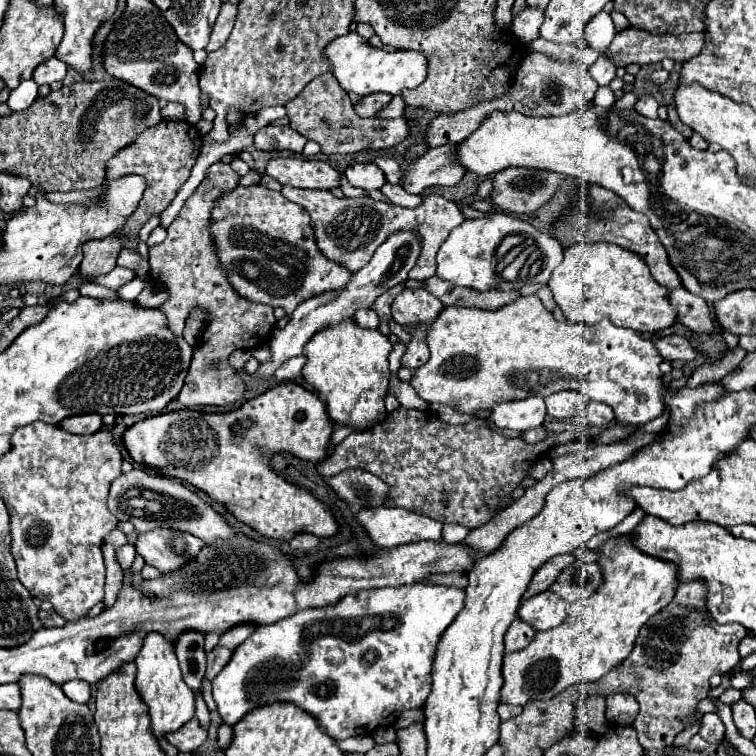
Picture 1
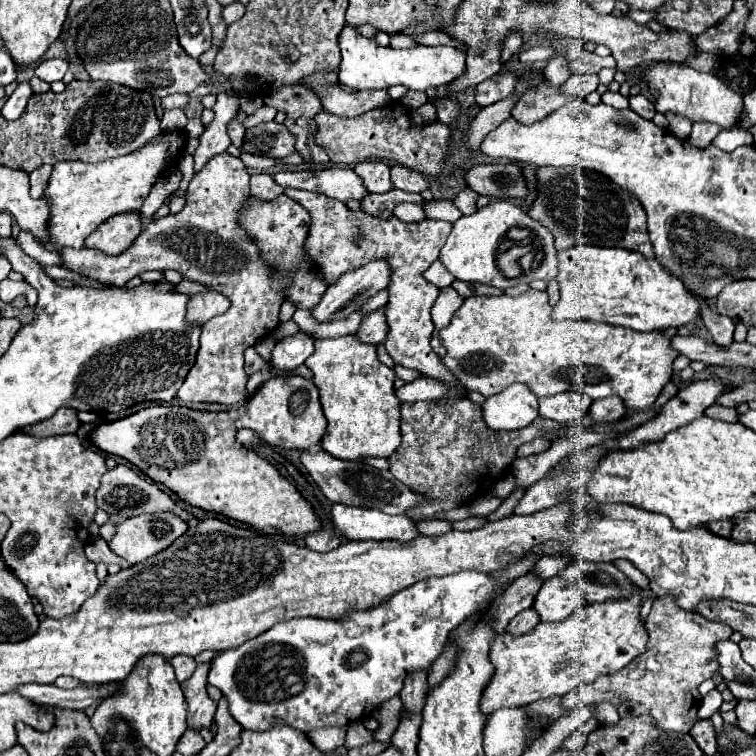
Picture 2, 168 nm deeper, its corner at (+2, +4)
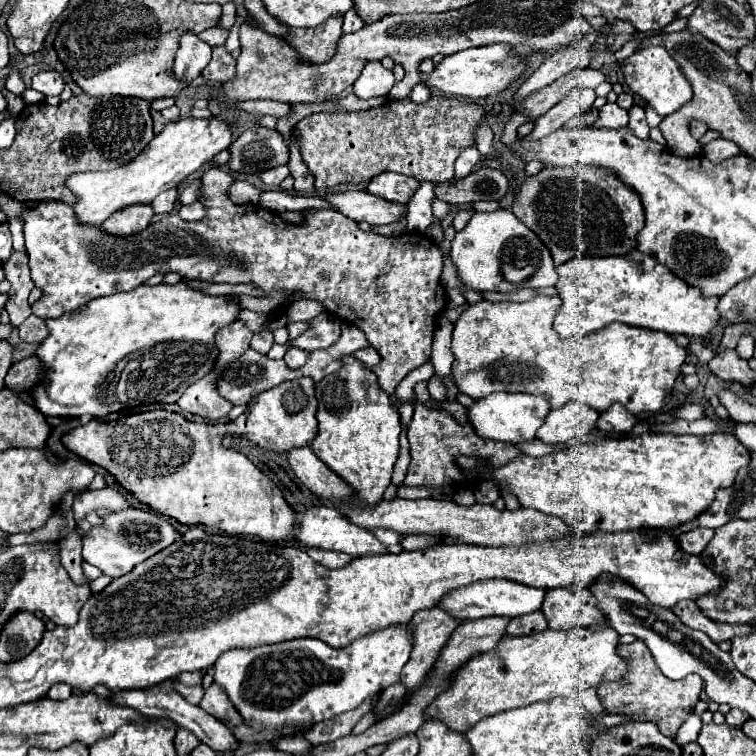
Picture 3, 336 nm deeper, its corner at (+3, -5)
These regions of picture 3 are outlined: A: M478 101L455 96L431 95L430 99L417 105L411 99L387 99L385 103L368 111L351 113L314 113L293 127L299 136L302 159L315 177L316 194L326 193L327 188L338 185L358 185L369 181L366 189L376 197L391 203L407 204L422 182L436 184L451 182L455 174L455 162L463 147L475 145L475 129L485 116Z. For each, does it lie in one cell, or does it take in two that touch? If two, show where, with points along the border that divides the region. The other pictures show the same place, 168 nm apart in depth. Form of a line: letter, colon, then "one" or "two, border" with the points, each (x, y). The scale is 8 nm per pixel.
A: two, border (369, 181), (380, 172), (392, 171), (405, 174), (420, 182)

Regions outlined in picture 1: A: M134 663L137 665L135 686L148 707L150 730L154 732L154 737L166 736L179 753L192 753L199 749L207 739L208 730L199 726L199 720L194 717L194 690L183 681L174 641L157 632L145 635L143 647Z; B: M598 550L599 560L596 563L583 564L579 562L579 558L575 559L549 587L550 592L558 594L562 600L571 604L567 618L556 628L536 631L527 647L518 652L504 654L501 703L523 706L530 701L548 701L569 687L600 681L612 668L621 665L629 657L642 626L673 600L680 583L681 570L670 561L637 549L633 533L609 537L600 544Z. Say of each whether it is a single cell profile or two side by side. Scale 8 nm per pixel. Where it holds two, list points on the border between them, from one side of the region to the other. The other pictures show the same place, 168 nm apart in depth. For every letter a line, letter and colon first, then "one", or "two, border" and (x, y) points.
A: two, border (193, 717), (179, 728), (166, 735)
B: two, border (595, 563), (601, 574), (601, 583), (593, 593), (586, 597), (581, 596), (570, 603)

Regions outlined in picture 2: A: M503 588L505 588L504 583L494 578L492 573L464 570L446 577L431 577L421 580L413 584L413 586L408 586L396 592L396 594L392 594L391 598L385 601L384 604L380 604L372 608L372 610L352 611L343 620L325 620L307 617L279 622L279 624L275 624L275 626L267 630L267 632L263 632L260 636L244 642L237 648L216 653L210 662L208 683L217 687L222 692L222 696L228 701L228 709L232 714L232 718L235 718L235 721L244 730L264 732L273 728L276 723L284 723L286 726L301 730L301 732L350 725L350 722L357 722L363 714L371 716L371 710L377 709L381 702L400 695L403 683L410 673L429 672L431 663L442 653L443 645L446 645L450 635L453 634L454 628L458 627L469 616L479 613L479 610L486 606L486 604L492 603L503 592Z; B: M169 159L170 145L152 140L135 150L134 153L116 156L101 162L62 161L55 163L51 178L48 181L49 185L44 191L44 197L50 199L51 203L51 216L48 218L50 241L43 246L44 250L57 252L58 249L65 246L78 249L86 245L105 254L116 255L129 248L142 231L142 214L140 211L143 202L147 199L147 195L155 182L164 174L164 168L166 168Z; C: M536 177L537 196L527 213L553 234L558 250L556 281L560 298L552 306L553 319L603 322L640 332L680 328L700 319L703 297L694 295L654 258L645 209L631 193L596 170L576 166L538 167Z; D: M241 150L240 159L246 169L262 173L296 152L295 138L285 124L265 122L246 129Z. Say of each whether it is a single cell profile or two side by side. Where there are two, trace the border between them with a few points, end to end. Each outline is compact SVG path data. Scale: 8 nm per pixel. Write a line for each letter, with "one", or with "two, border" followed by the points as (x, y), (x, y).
A: one
B: two, border (139, 211), (121, 212), (111, 216), (103, 221), (83, 241), (84, 244)
C: two, border (558, 251), (572, 245), (590, 244), (633, 249), (639, 251), (645, 257), (653, 258)
D: two, border (242, 152), (268, 155), (277, 160)

